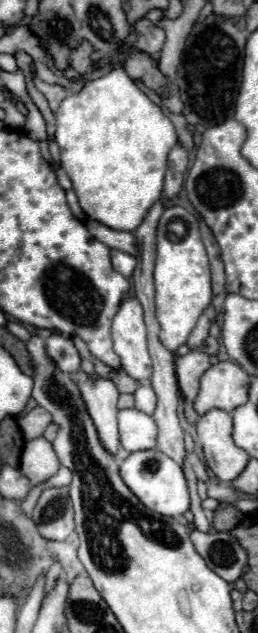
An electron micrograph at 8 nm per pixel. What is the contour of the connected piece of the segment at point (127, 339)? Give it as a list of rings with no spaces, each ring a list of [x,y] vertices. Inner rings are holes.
[[[136,297],[122,301],[112,321],[114,351],[122,359],[122,369],[138,379],[146,381],[152,375],[152,361],[146,347],[146,325],[144,311]]]

